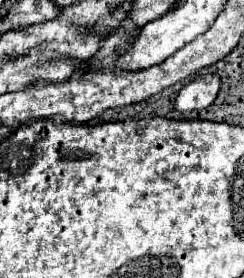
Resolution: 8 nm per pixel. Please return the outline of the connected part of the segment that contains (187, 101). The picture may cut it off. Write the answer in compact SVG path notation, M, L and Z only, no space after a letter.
M202 76L186 84L178 98L176 98L176 110L178 112L192 112L208 108L216 94L220 90L220 78L218 76Z

